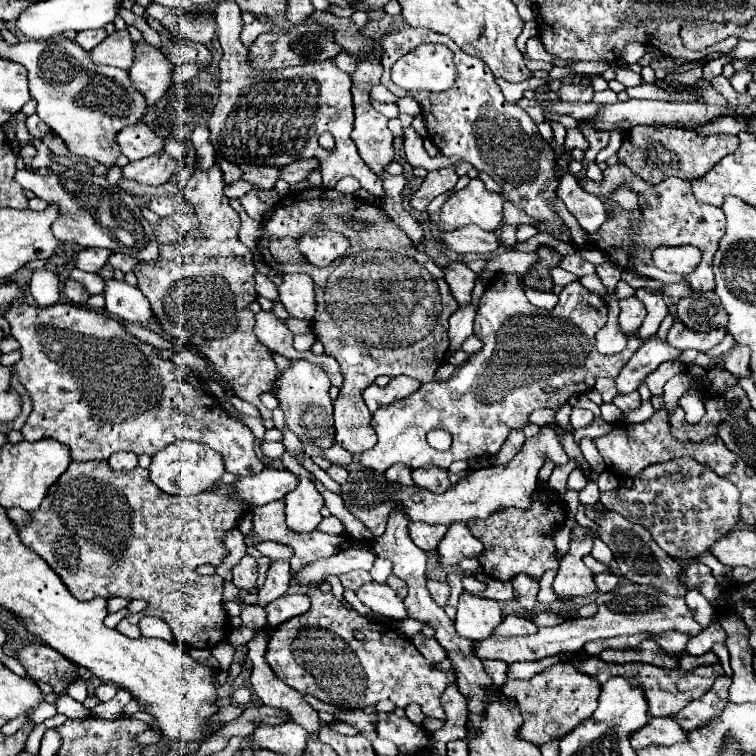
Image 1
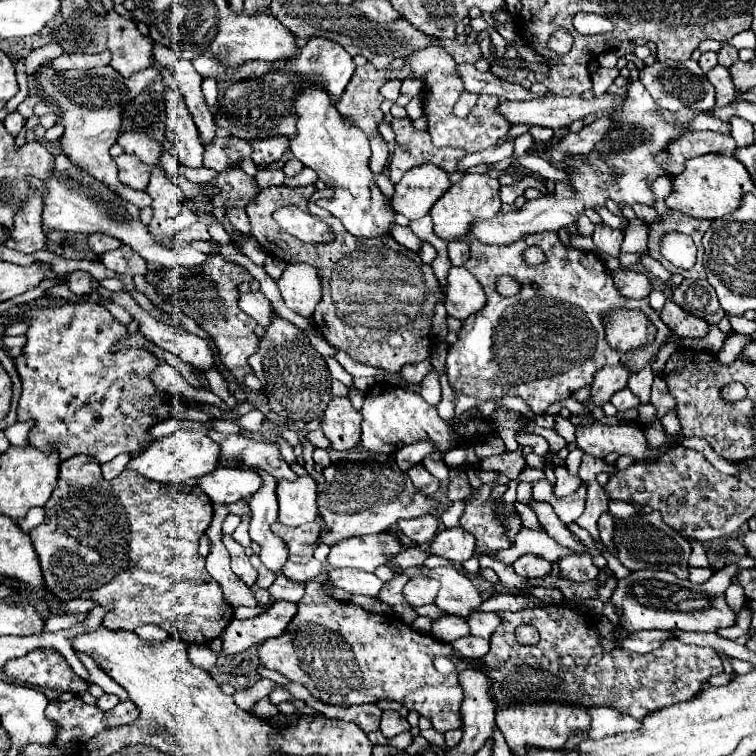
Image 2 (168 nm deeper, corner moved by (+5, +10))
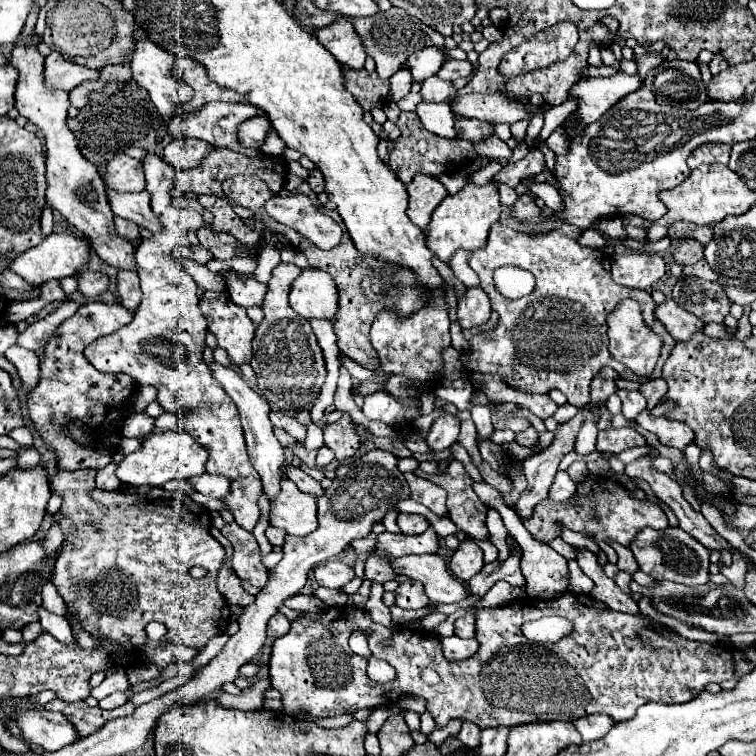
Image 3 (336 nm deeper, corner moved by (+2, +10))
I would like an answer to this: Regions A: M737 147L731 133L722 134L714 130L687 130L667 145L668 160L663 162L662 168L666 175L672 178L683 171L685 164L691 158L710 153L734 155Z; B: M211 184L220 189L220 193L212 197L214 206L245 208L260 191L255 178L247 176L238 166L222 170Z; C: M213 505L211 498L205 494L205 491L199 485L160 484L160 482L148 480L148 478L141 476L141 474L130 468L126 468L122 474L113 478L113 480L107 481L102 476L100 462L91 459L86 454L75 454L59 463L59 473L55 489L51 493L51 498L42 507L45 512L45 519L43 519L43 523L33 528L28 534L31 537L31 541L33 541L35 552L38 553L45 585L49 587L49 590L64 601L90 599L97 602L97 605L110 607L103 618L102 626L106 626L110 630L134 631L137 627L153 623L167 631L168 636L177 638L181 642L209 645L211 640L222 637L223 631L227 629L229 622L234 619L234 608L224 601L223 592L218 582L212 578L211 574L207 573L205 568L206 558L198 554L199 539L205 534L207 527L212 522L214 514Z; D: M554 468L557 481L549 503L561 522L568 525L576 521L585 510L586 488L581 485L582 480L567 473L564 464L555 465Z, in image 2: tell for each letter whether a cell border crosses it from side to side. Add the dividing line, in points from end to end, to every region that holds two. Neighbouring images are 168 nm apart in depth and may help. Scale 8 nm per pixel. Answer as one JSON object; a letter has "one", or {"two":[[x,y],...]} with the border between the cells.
{"A":"one","B":"one","C":"one","D":{"two":[[581,485],[573,494],[568,496],[558,496],[553,491]]}}

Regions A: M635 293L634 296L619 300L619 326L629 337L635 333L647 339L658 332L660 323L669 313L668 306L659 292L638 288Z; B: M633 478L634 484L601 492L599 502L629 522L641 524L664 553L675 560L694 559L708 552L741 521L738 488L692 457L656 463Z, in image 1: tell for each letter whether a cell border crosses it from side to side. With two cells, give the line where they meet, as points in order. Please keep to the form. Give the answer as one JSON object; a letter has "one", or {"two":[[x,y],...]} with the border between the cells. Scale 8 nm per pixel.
{"A":{"two":[[635,294],[646,311],[635,333]]},"B":"one"}

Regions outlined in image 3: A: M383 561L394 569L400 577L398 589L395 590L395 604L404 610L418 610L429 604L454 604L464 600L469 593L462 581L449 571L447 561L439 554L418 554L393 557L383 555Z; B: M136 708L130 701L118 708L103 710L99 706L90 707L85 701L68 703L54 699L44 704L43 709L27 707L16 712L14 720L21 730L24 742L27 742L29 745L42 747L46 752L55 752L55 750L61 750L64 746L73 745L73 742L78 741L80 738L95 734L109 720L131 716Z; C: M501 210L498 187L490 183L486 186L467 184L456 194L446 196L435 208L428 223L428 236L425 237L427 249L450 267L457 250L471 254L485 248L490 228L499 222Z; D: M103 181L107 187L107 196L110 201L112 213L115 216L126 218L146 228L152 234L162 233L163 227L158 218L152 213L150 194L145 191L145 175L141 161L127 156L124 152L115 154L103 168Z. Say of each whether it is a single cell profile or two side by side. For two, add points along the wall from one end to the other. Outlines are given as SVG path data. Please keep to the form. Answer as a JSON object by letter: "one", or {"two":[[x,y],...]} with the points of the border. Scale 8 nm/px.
{"A":{"two":[[400,579],[404,577],[418,581],[430,603]]},"B":{"two":[[42,709],[60,711],[74,726],[80,737]]},"C":"one","D":{"two":[[107,189],[111,188],[119,192],[144,191]]}}

